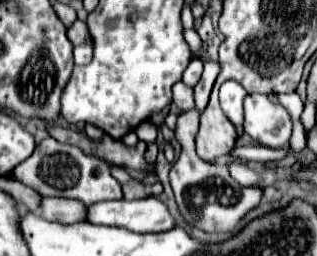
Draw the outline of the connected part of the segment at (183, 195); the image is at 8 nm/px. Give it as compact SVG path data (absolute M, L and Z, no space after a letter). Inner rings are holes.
M188 111L180 113L178 125L176 125L176 139L182 145L180 159L170 169L170 183L176 195L178 209L188 225L204 231L204 233L234 233L238 221L254 209L262 199L260 187L244 187L236 183L226 165L218 163L206 163L202 161L195 151L195 138L198 133L198 117L200 113Z

